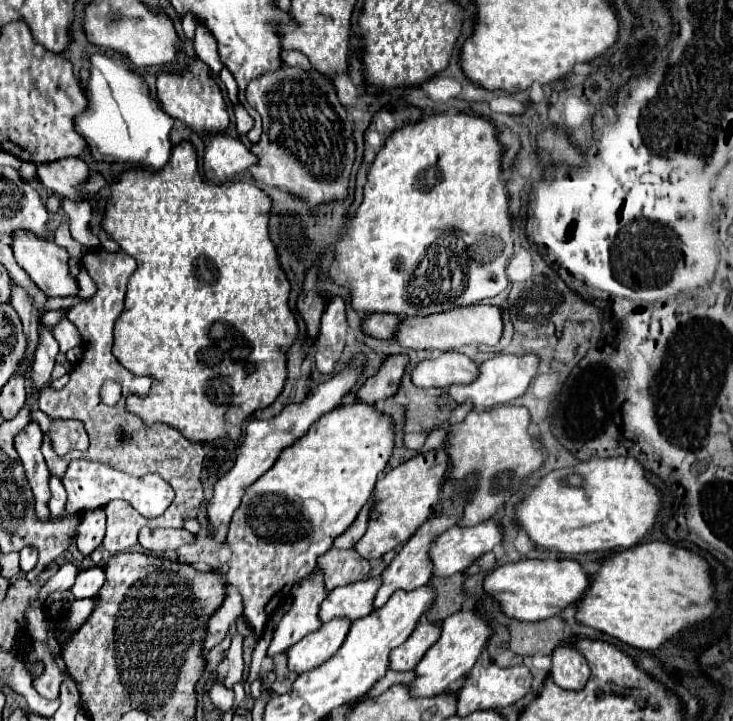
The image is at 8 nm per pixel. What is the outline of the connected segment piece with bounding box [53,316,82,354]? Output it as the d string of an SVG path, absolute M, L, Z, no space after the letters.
M63 318L59 324L53 327L53 335L59 344L60 352L66 354L66 352L76 346L82 344L82 339L77 328L67 319Z

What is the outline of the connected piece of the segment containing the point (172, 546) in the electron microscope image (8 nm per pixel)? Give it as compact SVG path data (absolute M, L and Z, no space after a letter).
M143 528L139 534L139 544L147 550L155 550L155 552L167 552L167 550L177 550L183 544L191 544L195 542L195 534L187 532L187 530L171 530L171 528L157 528L157 530L149 530Z

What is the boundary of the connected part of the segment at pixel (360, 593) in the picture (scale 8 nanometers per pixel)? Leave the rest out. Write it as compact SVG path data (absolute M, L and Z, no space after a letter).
M373 576L327 592L327 598L323 600L319 610L321 620L329 622L333 618L345 616L351 622L355 622L357 618L371 614L373 600L379 590L379 582L381 582L381 576Z

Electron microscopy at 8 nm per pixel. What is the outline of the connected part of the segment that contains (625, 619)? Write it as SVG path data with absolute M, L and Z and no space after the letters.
M643 542L603 562L577 604L577 620L629 646L657 650L685 628L707 620L715 610L715 582L703 556L665 542Z

